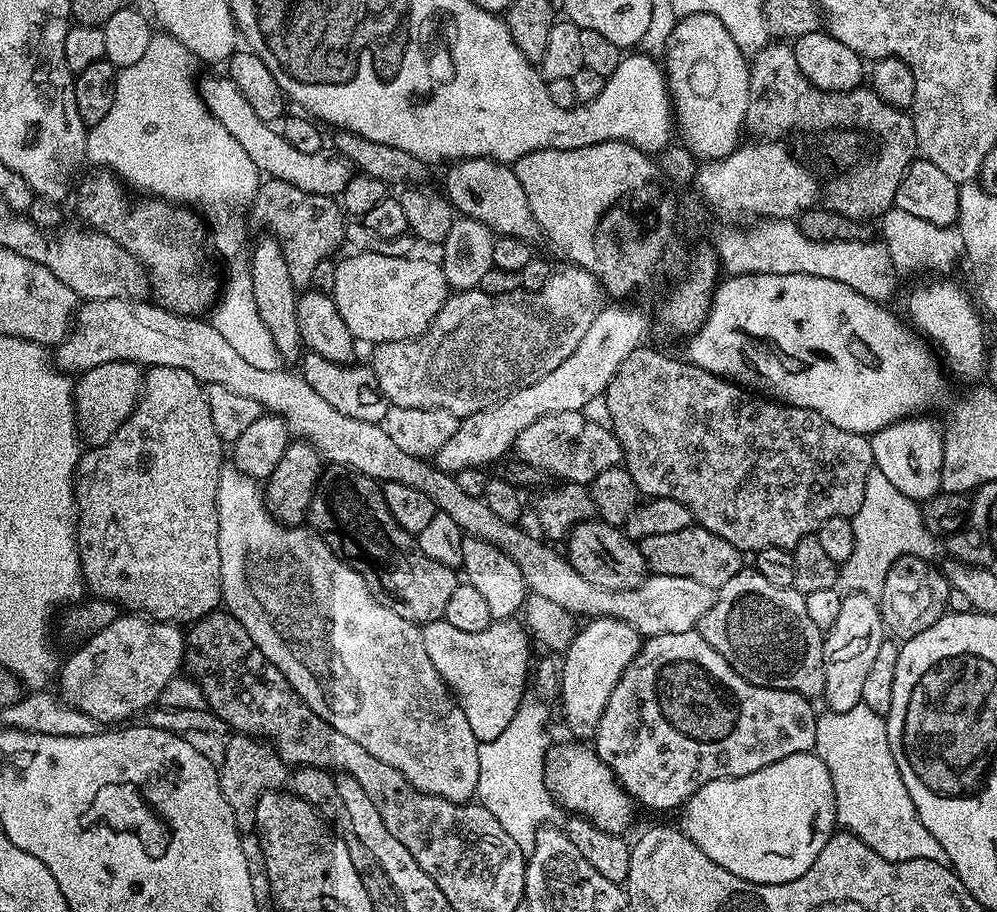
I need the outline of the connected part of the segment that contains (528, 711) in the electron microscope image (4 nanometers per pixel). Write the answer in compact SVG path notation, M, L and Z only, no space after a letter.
M541 703L521 704L510 726L506 726L498 738L480 744L478 750L480 777L476 790L479 803L490 810L498 822L502 822L502 830L518 842L518 850L522 850L525 858L532 855L540 829L551 825L558 813L558 805L548 792L548 783L544 781L544 759L550 747L548 712L549 709Z

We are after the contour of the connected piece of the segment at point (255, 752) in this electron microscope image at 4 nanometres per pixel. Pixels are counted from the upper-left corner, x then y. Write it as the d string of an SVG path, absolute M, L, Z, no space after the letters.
M232 734L224 745L224 761L218 765L220 789L234 810L234 822L241 834L256 832L256 807L258 798L264 792L275 792L285 787L290 775L289 765L285 764L276 749L255 736Z

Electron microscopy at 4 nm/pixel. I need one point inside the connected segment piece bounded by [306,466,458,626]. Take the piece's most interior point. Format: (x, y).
(348, 510)

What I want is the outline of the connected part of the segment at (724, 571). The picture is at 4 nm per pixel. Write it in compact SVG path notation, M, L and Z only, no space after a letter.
M689 526L678 530L674 534L658 534L639 541L640 552L644 555L645 565L658 576L681 576L682 578L694 578L694 582L702 582L714 589L721 588L730 578L734 578L742 571L742 553L740 549L726 542L726 538L718 538L710 530L699 526Z

